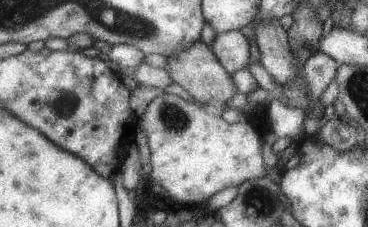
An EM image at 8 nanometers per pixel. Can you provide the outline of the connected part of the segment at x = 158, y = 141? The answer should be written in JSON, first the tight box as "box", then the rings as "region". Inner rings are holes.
{"box":[139,92,268,206],"region":[[[164,92],[156,96],[144,116],[139,118],[140,130],[148,138],[151,152],[151,163],[148,169],[150,183],[156,183],[166,190],[176,205],[203,206],[214,194],[229,186],[242,185],[246,180],[260,178],[268,174],[268,169],[262,160],[263,139],[249,122],[229,124],[221,115],[215,114],[198,103],[190,102],[178,95]]]}

